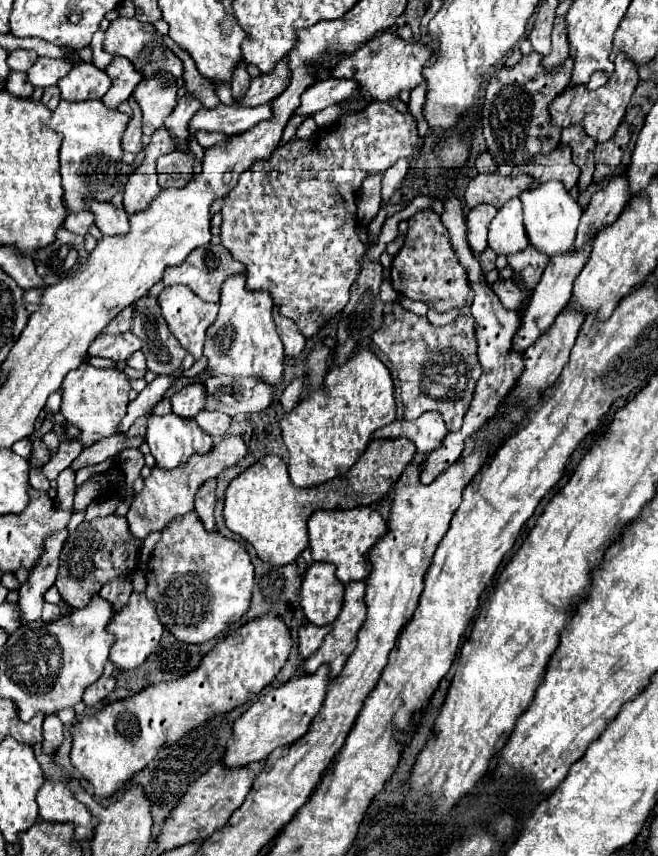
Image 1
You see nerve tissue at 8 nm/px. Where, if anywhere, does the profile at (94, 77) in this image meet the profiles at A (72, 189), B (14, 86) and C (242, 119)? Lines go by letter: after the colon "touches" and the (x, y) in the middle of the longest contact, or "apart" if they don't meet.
A: touches (80, 100)
B: apart
C: apart

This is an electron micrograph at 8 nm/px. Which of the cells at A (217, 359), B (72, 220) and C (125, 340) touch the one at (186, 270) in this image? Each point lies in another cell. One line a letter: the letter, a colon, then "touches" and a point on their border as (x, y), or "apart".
A: touches (224, 281)
B: apart
C: apart

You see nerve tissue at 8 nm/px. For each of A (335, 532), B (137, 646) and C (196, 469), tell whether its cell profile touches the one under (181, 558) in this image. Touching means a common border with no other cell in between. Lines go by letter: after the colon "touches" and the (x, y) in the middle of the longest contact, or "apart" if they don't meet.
A: apart
B: touches (156, 610)
C: touches (175, 517)

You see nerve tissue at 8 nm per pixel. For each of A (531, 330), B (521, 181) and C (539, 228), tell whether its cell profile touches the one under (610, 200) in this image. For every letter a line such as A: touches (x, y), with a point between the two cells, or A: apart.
A: touches (584, 243)
B: apart
C: touches (577, 227)

